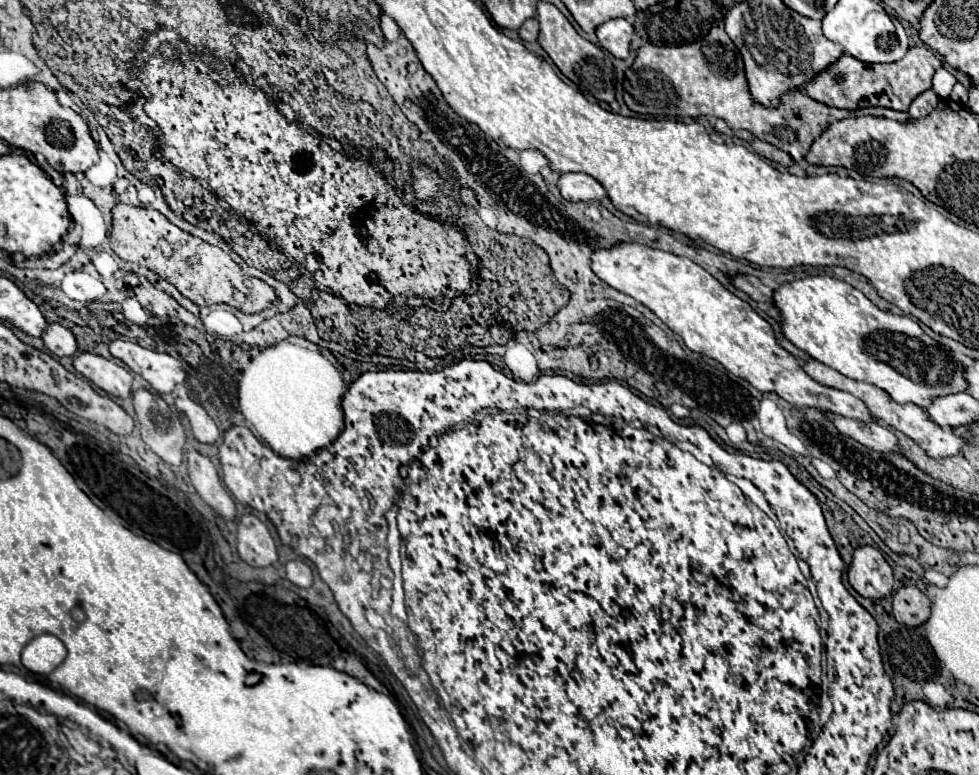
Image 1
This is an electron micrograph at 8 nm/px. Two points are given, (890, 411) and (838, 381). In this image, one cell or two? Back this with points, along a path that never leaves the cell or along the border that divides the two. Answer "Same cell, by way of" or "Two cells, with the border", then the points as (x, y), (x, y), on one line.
Same cell, by way of (864, 388)

